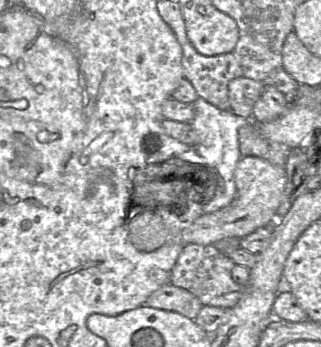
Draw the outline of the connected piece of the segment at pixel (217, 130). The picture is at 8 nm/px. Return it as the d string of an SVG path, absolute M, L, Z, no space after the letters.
M201 97L193 102L193 108L195 116L190 124L199 136L195 149L201 157L201 164L216 180L215 194L203 206L204 213L212 213L227 206L235 195L234 170L242 157L239 151L239 129L249 119L238 117L230 110L221 110Z

